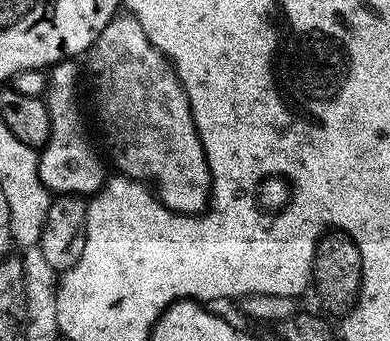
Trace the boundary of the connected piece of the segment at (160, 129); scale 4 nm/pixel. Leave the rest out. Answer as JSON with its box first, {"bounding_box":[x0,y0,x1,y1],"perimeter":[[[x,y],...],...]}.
{"bounding_box":[84,17,211,215],"perimeter":[[[114,17],[96,39],[96,43],[84,54],[84,73],[90,76],[90,89],[94,92],[94,109],[98,112],[98,125],[106,136],[110,157],[119,174],[143,183],[152,183],[152,188],[175,213],[197,215],[207,208],[211,175],[206,162],[206,152],[194,130],[188,95],[180,83],[170,60],[148,39],[144,27],[135,17]]]}

